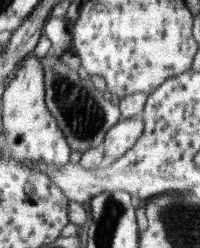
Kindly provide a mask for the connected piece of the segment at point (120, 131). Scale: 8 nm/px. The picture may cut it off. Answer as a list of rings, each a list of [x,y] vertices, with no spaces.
[[[142,113],[130,119],[119,120],[115,126],[112,126],[105,133],[101,145],[105,152],[105,161],[114,162],[129,151],[142,136],[144,126]]]

